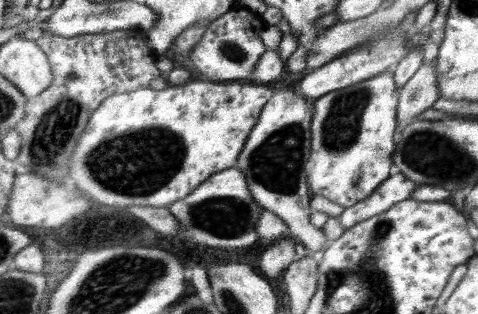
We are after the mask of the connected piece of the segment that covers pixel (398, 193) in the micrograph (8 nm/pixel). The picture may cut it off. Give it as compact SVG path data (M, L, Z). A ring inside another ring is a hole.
M404 174L389 175L389 178L382 182L371 196L349 208L344 208L337 220L343 229L351 228L351 226L381 214L389 210L391 206L411 198L415 187L417 187L415 182L409 180Z

